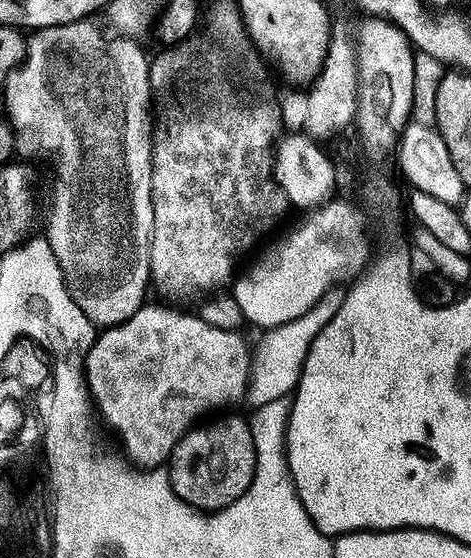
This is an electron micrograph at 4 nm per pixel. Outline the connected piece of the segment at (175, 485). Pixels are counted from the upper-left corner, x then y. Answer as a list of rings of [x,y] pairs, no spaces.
[[[232,415],[202,426],[185,433],[171,452],[166,468],[172,490],[189,508],[216,512],[238,500],[249,489],[256,469],[254,441],[244,417]]]

